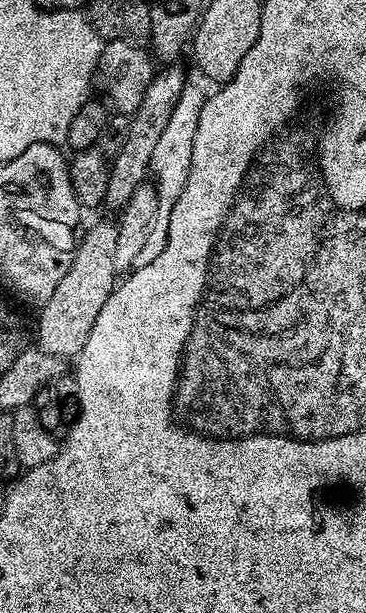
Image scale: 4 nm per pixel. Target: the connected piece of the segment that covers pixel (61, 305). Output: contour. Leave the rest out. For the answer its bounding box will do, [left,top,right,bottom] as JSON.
[37,221,119,359]

